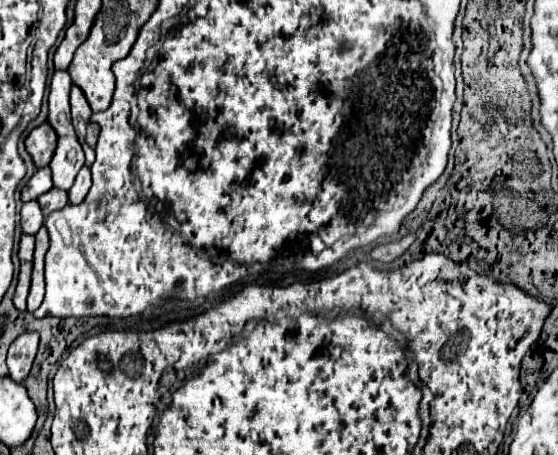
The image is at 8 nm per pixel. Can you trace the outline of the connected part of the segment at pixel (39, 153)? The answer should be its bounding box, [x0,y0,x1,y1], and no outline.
[25,122,57,168]

